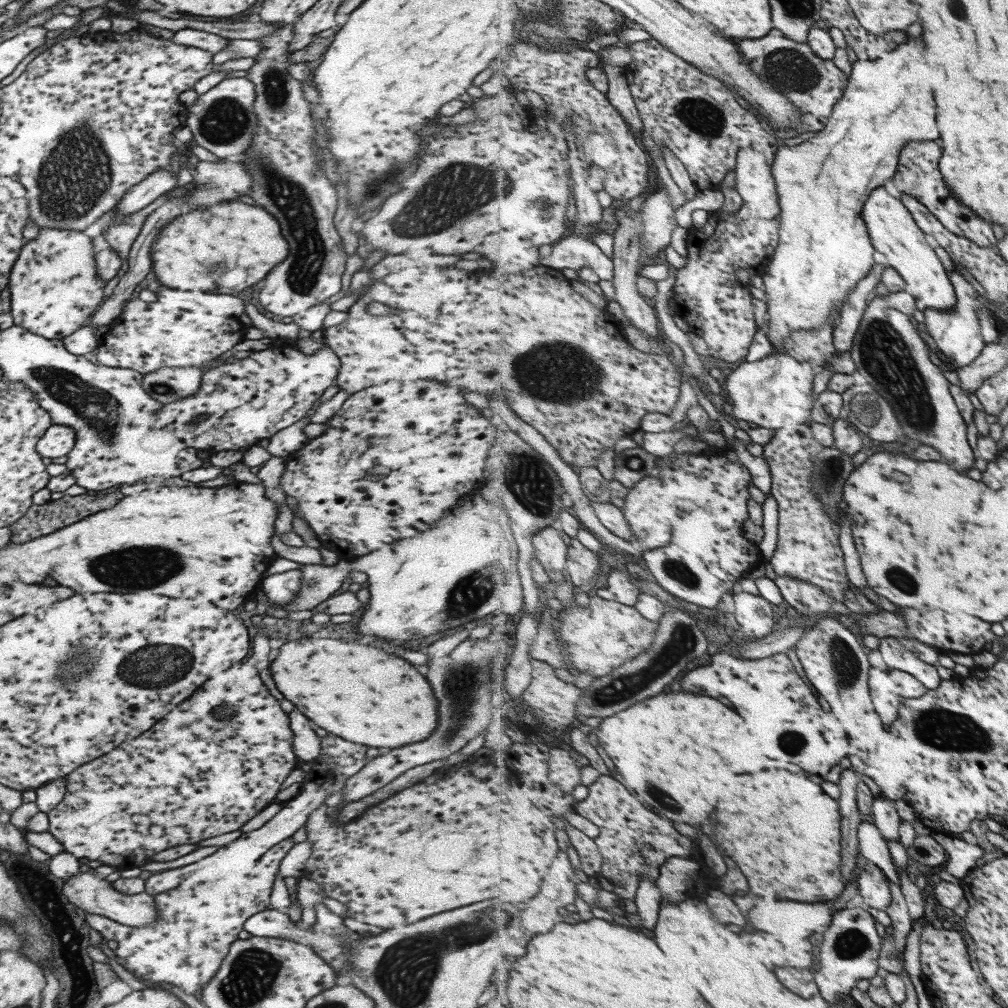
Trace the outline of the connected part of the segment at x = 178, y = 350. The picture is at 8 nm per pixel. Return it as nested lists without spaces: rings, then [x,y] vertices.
[[[127,299],[107,333],[98,339],[95,359],[111,368],[130,368],[142,375],[158,368],[194,366],[207,372],[215,359],[244,339],[248,328],[231,316],[197,316],[187,310],[171,309],[159,301]]]

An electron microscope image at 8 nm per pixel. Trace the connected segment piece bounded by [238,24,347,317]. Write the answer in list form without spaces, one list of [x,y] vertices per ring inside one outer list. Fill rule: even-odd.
[[[279,24],[276,30],[258,38],[262,49],[254,56],[254,63],[244,76],[254,87],[254,100],[251,106],[257,118],[257,129],[253,133],[251,145],[238,158],[238,161],[246,166],[252,180],[251,198],[279,222],[281,236],[289,244],[289,256],[264,276],[263,288],[261,292],[256,293],[258,301],[267,312],[281,317],[292,317],[339,292],[341,273],[347,258],[341,247],[341,238],[333,226],[333,212],[337,204],[335,189],[323,178],[325,172],[324,174],[323,171],[317,172],[319,170],[316,164],[317,157],[313,156],[317,145],[313,140],[314,119],[310,116],[309,103],[303,100],[300,82],[291,78],[287,70],[290,65],[287,58],[291,56],[287,41],[293,36],[293,29],[293,24]]]

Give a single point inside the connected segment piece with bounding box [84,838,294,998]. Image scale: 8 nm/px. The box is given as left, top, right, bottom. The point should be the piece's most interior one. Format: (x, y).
(184, 946)

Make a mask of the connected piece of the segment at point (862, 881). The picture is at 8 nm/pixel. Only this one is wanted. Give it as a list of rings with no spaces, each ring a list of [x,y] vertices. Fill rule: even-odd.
[[[867,861],[864,870],[855,878],[865,907],[887,910],[892,906],[894,897],[892,896],[890,881],[882,868]]]

